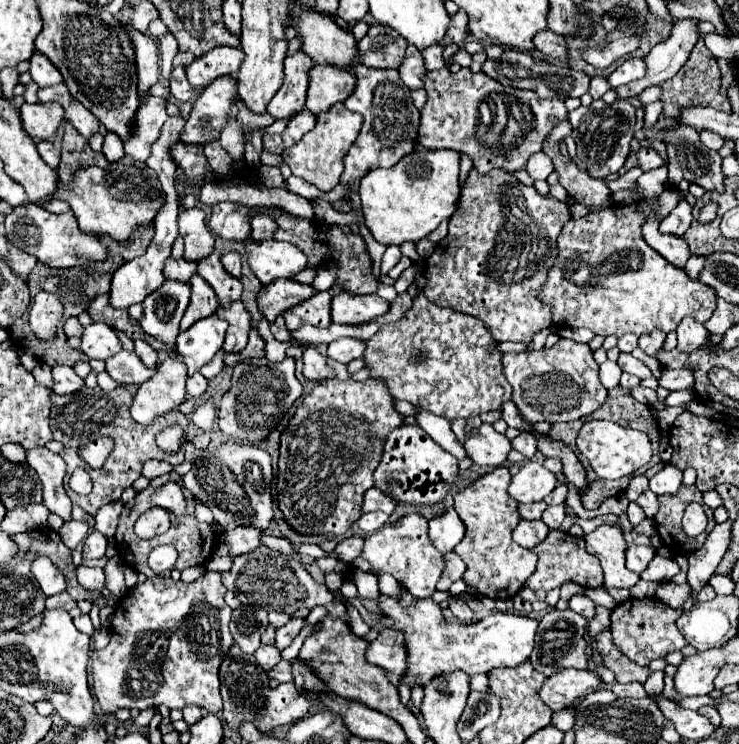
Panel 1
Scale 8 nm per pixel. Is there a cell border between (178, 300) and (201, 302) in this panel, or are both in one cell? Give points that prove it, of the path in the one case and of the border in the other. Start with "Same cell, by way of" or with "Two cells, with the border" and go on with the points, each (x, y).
Two cells, with the border (179, 332), (179, 326), (182, 317), (185, 315), (186, 309), (190, 304), (191, 285), (189, 282)

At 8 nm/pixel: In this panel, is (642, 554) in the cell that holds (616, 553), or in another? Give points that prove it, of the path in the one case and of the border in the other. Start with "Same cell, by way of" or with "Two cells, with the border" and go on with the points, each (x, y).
Two cells, with the border (627, 548), (626, 567), (630, 571), (633, 571), (634, 573), (637, 573), (640, 576)

